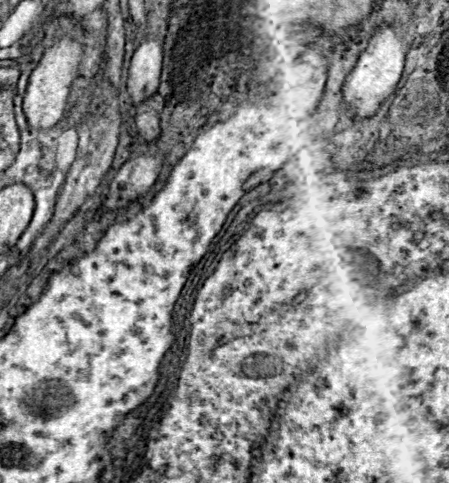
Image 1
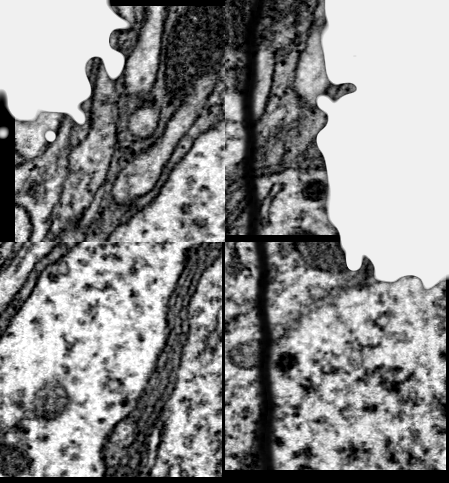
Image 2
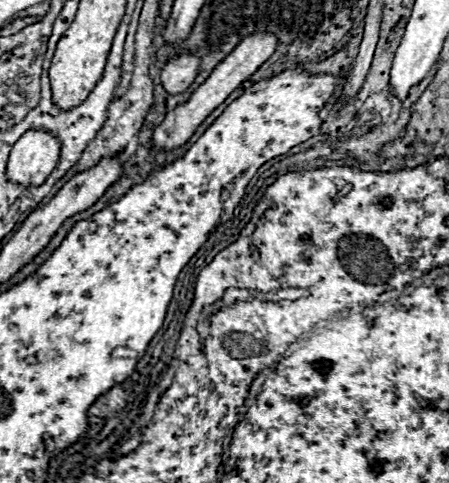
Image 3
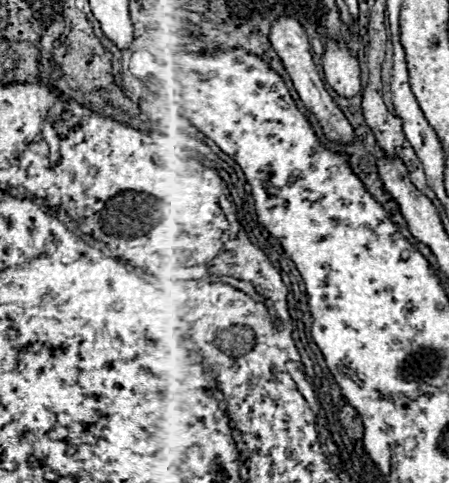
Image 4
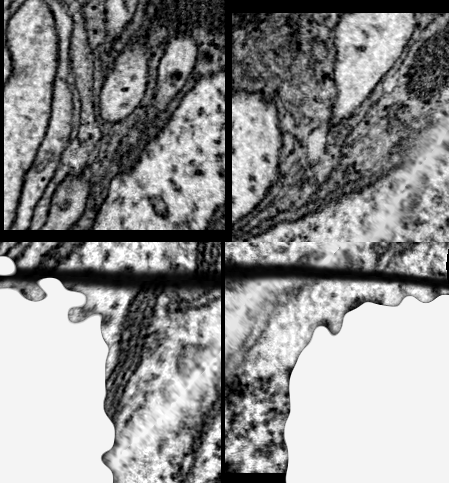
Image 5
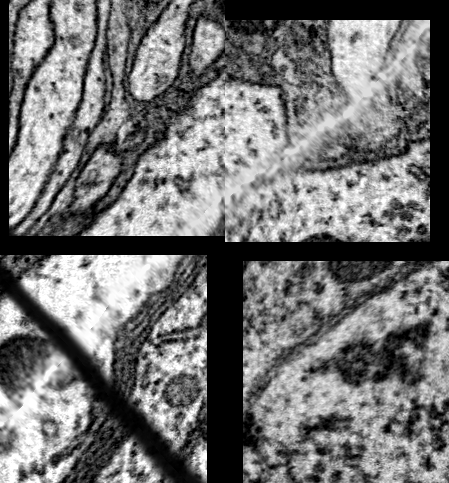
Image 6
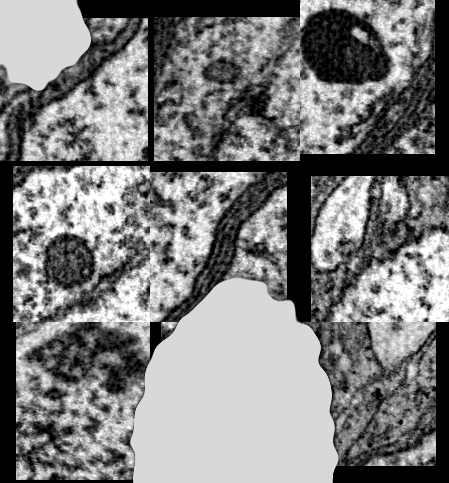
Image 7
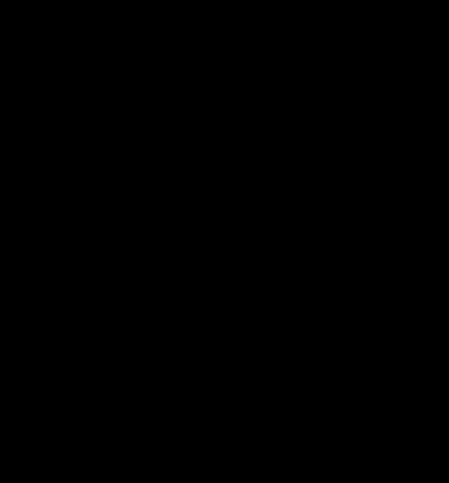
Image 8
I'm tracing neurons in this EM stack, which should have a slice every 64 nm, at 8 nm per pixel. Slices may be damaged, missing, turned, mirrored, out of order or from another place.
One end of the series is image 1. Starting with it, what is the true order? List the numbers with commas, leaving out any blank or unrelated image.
1, 2, 3, 4, 5, 6, 7

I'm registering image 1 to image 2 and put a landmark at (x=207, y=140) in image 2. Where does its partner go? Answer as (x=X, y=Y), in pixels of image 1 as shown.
(x=205, y=135)

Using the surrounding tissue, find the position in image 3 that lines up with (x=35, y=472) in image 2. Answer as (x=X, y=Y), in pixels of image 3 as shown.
(x=18, y=421)

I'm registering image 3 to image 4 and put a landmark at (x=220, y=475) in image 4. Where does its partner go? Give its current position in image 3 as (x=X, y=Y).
(x=234, y=468)

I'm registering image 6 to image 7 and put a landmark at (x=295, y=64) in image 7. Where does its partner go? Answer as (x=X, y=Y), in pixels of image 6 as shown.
(x=277, y=384)

